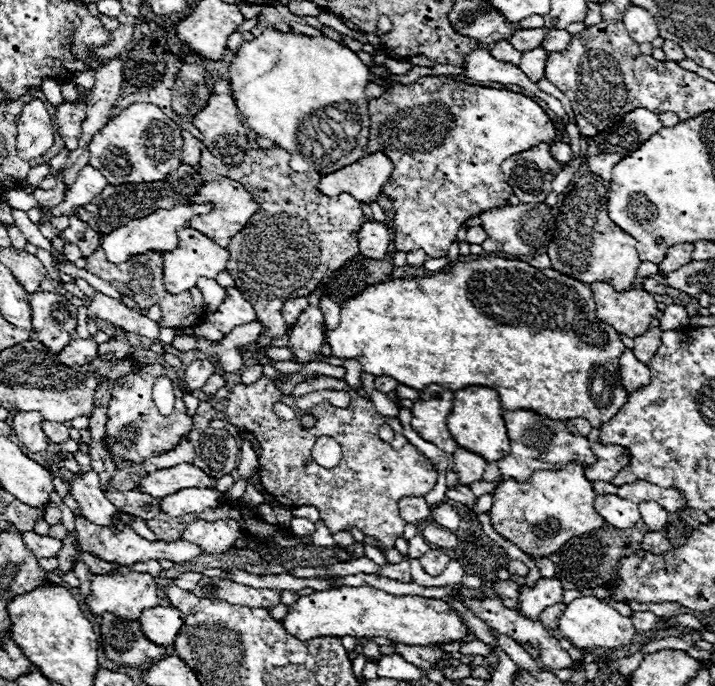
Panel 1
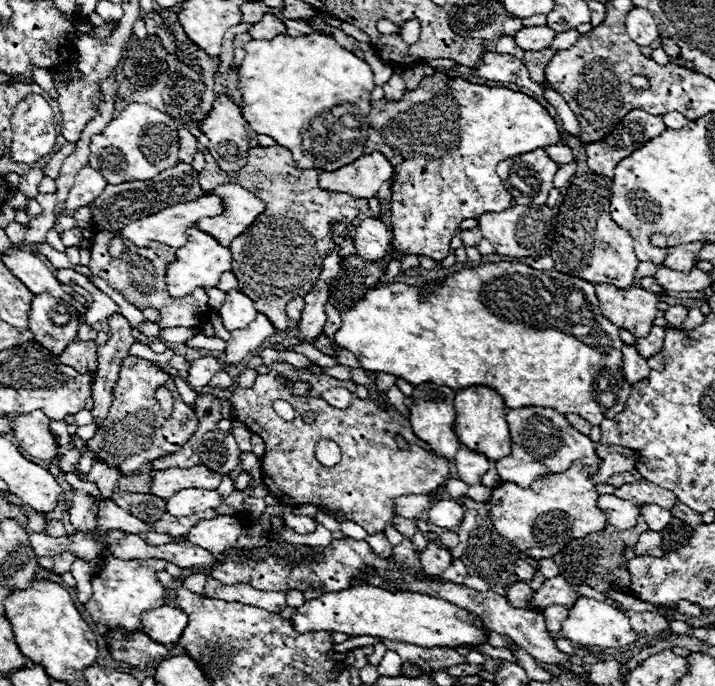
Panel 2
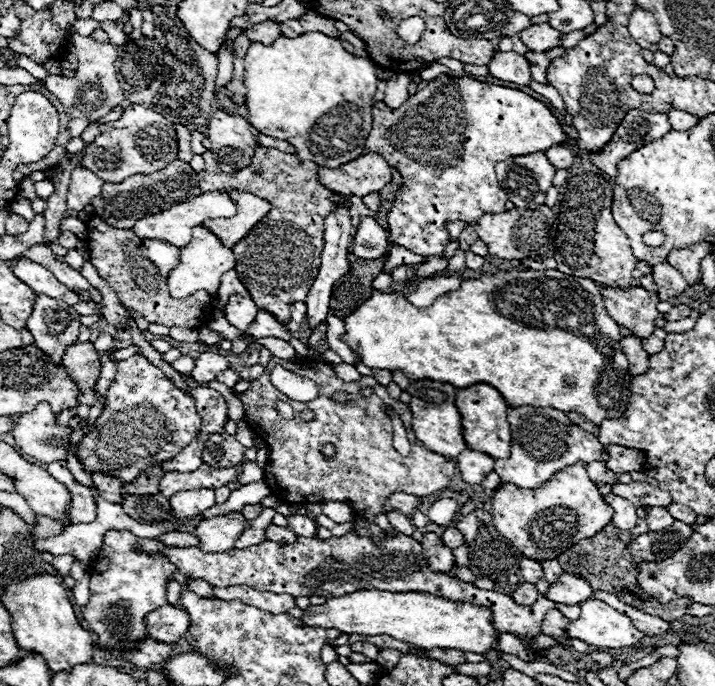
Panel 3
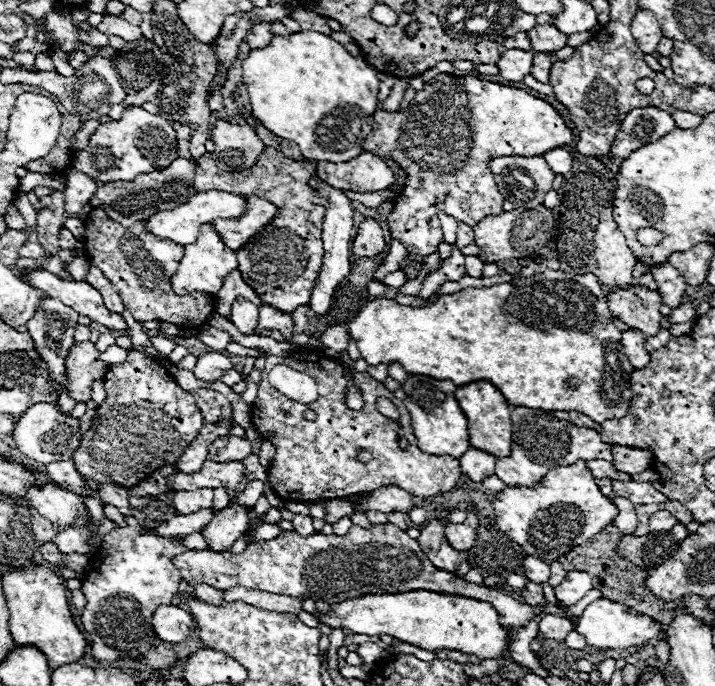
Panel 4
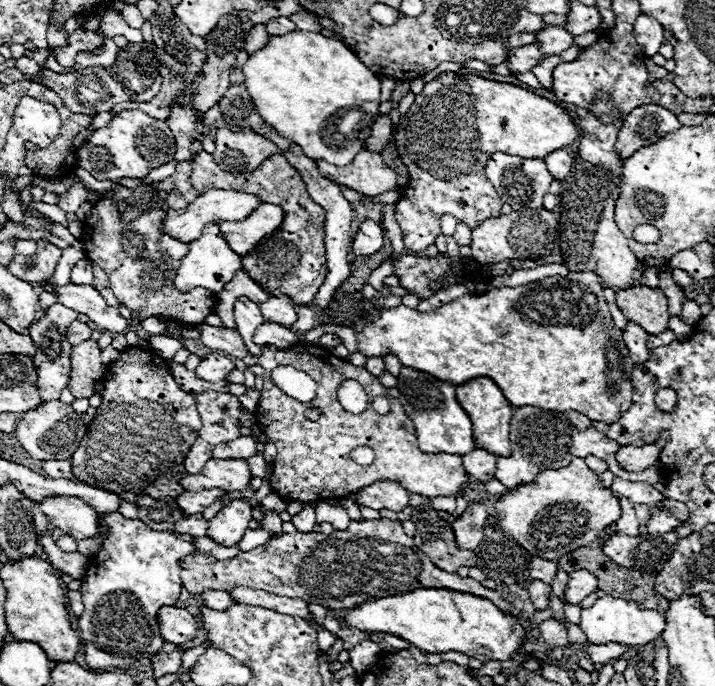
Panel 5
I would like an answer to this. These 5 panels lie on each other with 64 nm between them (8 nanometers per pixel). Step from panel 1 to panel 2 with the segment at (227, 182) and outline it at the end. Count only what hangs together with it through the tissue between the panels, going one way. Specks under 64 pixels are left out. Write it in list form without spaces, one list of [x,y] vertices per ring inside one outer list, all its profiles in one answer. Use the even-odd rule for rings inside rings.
[[[238,184],[218,186],[216,190],[212,190],[212,194],[218,194],[220,198],[224,198],[228,210],[222,216],[202,218],[196,222],[196,226],[208,232],[210,236],[214,236],[222,246],[228,248],[232,240],[240,232],[244,232],[266,210],[266,204]]]

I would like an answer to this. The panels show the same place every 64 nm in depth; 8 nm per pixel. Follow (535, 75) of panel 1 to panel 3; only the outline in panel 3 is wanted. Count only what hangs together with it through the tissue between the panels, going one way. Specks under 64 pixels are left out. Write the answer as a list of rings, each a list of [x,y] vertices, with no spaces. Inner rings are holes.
[[[552,48],[552,50],[548,50],[548,52],[528,52],[528,54],[524,54],[524,56],[528,58],[528,62],[530,62],[532,80],[546,84],[548,64],[550,64],[554,58],[562,56],[562,54],[564,54],[564,48]]]

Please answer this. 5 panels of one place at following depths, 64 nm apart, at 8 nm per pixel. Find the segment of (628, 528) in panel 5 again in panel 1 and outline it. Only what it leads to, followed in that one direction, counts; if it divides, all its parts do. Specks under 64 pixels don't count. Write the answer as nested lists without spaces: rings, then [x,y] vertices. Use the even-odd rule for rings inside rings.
[[[600,494],[594,500],[594,508],[600,516],[604,516],[604,520],[610,526],[616,526],[622,530],[636,526],[636,522],[640,520],[638,504],[624,500],[624,498],[618,498],[614,494]]]

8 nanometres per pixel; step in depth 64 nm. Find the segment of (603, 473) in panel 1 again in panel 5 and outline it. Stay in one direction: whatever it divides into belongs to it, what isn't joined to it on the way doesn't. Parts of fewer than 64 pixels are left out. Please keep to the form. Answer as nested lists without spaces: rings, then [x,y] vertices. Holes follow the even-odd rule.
[[[656,444],[648,446],[622,446],[616,454],[616,460],[624,466],[628,472],[642,472],[648,466],[654,466],[658,458],[660,448]]]

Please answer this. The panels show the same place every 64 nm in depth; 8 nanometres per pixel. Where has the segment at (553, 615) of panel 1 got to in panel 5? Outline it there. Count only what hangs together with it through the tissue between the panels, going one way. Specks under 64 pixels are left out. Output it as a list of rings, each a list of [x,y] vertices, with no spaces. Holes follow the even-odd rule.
[[[554,618],[544,620],[544,622],[540,624],[540,634],[542,634],[542,638],[546,640],[546,644],[550,644],[550,646],[556,646],[556,648],[568,648],[568,646],[570,646],[564,624],[556,622]]]

